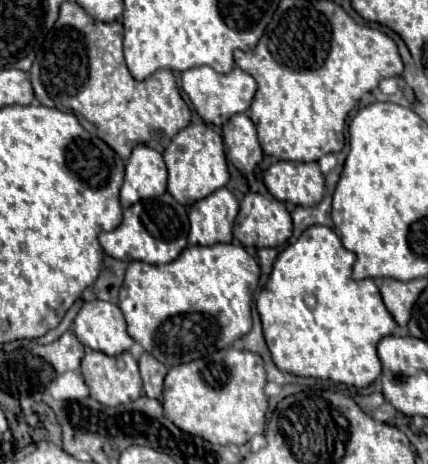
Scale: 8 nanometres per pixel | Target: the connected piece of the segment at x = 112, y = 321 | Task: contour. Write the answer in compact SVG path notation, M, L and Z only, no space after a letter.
M104 300L84 302L74 320L74 334L84 346L108 356L118 356L134 344L126 332L122 310Z

